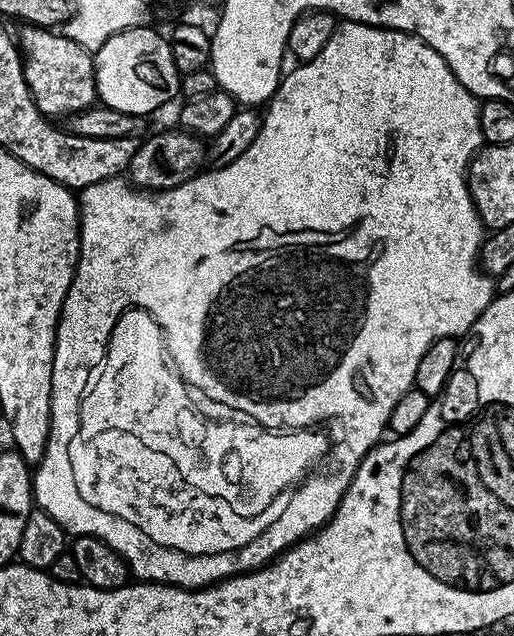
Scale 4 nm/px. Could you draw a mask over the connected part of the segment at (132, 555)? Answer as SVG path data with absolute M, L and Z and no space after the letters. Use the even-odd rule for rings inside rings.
M340 20L340 21L339 21L339 22L338 22L338 24L336 24L336 26L335 26L335 30L334 30L334 31L333 31L333 35L332 35L332 37L331 37L331 38L330 38L330 39L329 39L329 43L325 43L325 47L324 47L324 48L323 48L323 50L322 50L322 51L321 51L321 52L320 52L320 53L319 53L319 54L318 54L318 55L316 55L316 56L315 56L315 58L314 58L314 59L309 59L309 60L308 60L308 61L305 61L305 62L302 62L302 63L299 63L299 64L296 64L296 65L295 65L295 66L294 66L294 67L295 67L295 68L296 68L296 69L295 69L295 70L293 70L293 71L292 71L292 73L291 73L291 74L289 74L289 73L290 73L290 72L288 72L288 73L287 73L287 74L286 74L286 76L284 76L284 77L283 77L283 78L282 78L282 80L280 80L280 83L279 83L279 86L278 86L278 87L277 87L277 91L276 91L276 92L275 92L275 94L274 94L274 95L273 95L273 96L271 96L271 99L270 99L270 101L268 101L268 102L266 102L266 105L265 105L265 110L266 110L266 109L267 109L267 114L266 114L266 113L265 113L265 112L264 112L264 113L263 113L263 114L262 114L262 117L261 117L261 120L260 120L260 122L259 122L259 130L258 130L258 131L257 131L257 139L253 139L253 143L252 143L252 144L251 144L251 145L250 145L250 146L249 146L249 148L247 148L247 150L245 150L245 152L243 152L243 153L242 153L242 154L241 154L241 155L237 155L237 159L233 159L233 163L229 163L229 164L228 164L228 165L226 165L226 166L225 166L225 167L221 167L221 168L220 168L220 169L212 169L212 170L210 170L210 171L201 171L201 172L200 172L200 173L199 173L199 174L197 174L197 176L195 176L195 177L194 177L194 178L193 178L193 179L189 179L189 180L188 180L188 181L186 181L186 182L185 182L185 183L181 183L181 184L180 184L180 185L178 185L178 186L177 186L177 187L173 187L173 188L172 188L172 189L156 189L156 190L154 190L154 191L144 191L144 190L142 190L142 189L137 189L137 188L135 188L135 186L134 186L134 185L132 185L132 184L130 184L130 183L128 183L128 182L127 182L127 181L126 181L126 180L123 180L123 179L112 179L112 180L109 180L109 181L102 181L102 182L101 182L101 183L93 183L93 184L92 184L92 185L90 185L90 186L89 186L89 188L87 188L87 189L84 189L84 190L82 190L82 192L80 192L80 193L79 193L79 194L78 194L78 197L77 197L77 200L78 200L78 203L79 203L79 262L78 262L78 263L77 263L77 267L76 267L76 268L75 268L75 274L74 274L74 275L73 275L73 279L72 279L72 280L71 280L71 286L70 286L70 287L69 287L69 291L68 291L68 292L67 292L67 294L66 294L66 295L65 295L65 303L64 303L64 304L63 304L63 310L61 310L61 312L60 312L60 313L59 313L59 326L58 326L58 327L57 327L57 328L55 328L55 350L54 350L54 351L53 351L53 387L52 387L52 388L51 388L51 426L50 426L50 427L49 427L49 435L48 435L48 436L47 436L47 446L46 446L46 447L45 447L45 451L44 451L44 452L43 452L43 457L42 457L42 458L41 458L41 460L39 460L39 463L38 463L38 465L36 465L36 466L34 466L34 469L33 469L33 501L34 501L34 504L35 504L35 505L36 505L36 506L38 506L38 508L39 508L39 509L40 509L40 510L42 510L42 512L45 512L45 513L48 513L48 514L49 514L49 516L50 516L50 517L51 517L51 518L52 518L52 519L54 519L54 521L56 521L56 522L57 522L57 524L59 524L59 525L60 525L60 527L61 527L61 528L62 528L62 529L64 529L64 531L66 531L66 533L67 533L67 534L68 534L68 535L74 535L74 536L75 536L75 537L97 537L97 538L99 538L99 540L101 540L101 541L103 541L103 542L105 542L105 543L106 543L106 545L108 545L108 546L109 546L109 547L110 547L110 548L111 548L111 550L112 550L112 551L114 551L114 552L115 552L115 553L118 553L118 554L119 554L119 556L120 556L120 557L122 557L122 559L123 559L123 561L124 561L124 562L125 562L125 564L126 564L126 565L127 565L127 568L128 568L128 570L129 570L129 573L130 573L130 576L131 576L131 577L132 577L132 578L135 578L135 579L138 579L138 580L139 580L139 581L140 581L140 582L143 582L143 583L158 583L158 584L161 584L161 585L178 585L178 586L179 586L179 588L180 588L180 589L190 589L190 590L193 590L193 589L202 589L202 588L204 588L204 587L206 587L206 586L209 586L209 585L214 585L214 584L215 584L215 582L216 582L216 581L224 581L224 579L225 579L225 578L227 578L227 577L235 577L235 576L236 576L236 575L237 575L237 574L238 574L238 573L251 573L251 572L253 572L253 570L254 570L254 569L262 569L262 568L263 568L263 566L264 566L264 565L268 565L268 563L270 563L270 561L273 561L273 560L275 560L275 558L276 558L276 557L278 557L278 556L279 556L279 554L280 554L280 553L282 553L282 552L283 552L283 550L284 550L284 549L290 549L290 548L291 548L291 547L292 547L292 545L295 545L295 544L296 544L296 542L298 542L298 541L301 541L301 540L303 540L303 539L304 539L304 537L306 537L306 536L308 536L308 535L310 535L310 534L312 534L312 533L314 533L314 532L315 532L315 530L317 530L317 529L320 529L320 527L321 527L321 526L322 526L322 525L326 525L326 524L327 524L327 522L328 522L328 521L330 521L330 520L331 520L331 517L332 517L332 516L333 516L333 515L334 515L334 514L335 514L335 512L336 512L336 511L337 511L337 507L338 507L338 506L339 506L339 504L340 504L340 503L341 503L341 499L342 499L342 498L343 498L343 496L344 496L344 495L345 495L345 491L346 491L346 490L347 490L347 487L348 487L348 483L350 483L350 482L351 482L351 479L352 479L352 475L353 475L353 474L355 474L355 471L356 471L356 469L357 469L357 467L358 467L358 466L359 466L359 465L360 465L360 463L361 463L361 462L362 462L362 461L363 461L363 456L365 456L365 455L366 455L366 454L367 454L367 452L369 452L369 451L370 451L370 450L371 450L371 449L373 449L373 448L375 448L375 446L376 446L376 445L378 445L378 444L380 444L380 442L382 442L382 441L383 441L383 440L384 440L384 437L385 437L385 434L386 434L386 433L387 433L387 432L388 432L388 429L389 429L389 426L390 426L390 424L391 424L391 416L392 416L392 415L393 415L393 407L397 407L397 403L398 403L398 402L399 402L399 401L400 401L400 400L401 400L401 398L402 398L402 397L404 397L404 396L405 396L405 395L406 395L406 394L407 394L407 393L410 393L410 392L412 392L412 389L413 389L413 386L414 386L414 384L415 384L415 376L416 376L416 375L417 375L417 363L421 363L421 355L425 355L425 351L429 351L429 347L430 347L430 346L431 346L431 344L433 344L433 343L434 343L434 342L435 342L435 341L436 341L436 340L437 340L437 339L445 339L445 338L446 338L446 337L454 337L454 338L456 338L456 339L459 339L459 338L462 338L462 337L463 337L463 336L464 336L464 334L466 334L466 333L467 333L467 332L468 332L468 330L470 330L470 327L471 327L471 324L473 324L473 323L474 323L474 321L475 321L475 320L477 320L477 319L478 319L478 317L480 317L480 316L481 316L481 314L482 314L482 313L483 313L483 312L485 312L485 310L487 310L487 308L488 308L488 307L489 307L489 303L490 303L490 302L491 302L491 301L492 301L492 299L493 299L493 298L494 298L494 297L495 297L495 296L496 296L496 293L497 293L497 285L496 285L496 282L495 282L495 281L494 281L494 280L492 280L492 278L490 278L490 277L488 277L488 276L487 276L487 274L486 274L486 273L484 273L484 272L483 272L483 270L482 270L482 268L481 268L481 266L480 266L480 264L479 264L479 249L480 249L480 247L481 247L481 246L482 246L482 245L483 245L483 239L484 239L484 236L485 236L485 226L484 226L484 224L483 224L483 221L482 221L482 219L480 219L480 218L479 218L479 212L478 212L478 211L477 211L477 210L475 210L475 204L474 204L474 203L473 203L473 199L472 199L472 198L471 198L471 192L470 192L470 191L469 191L469 187L468 187L468 186L467 186L467 168L468 168L468 167L470 167L470 165L471 165L471 160L473 160L473 158L474 158L474 157L475 157L475 155L476 155L476 153L478 153L478 152L479 152L479 150L480 150L480 148L481 148L481 146L482 146L482 145L483 145L483 144L484 144L484 140L483 140L483 132L482 132L482 131L481 131L481 115L480 115L480 114L479 114L479 107L480 107L480 104L481 104L481 101L480 101L480 98L478 98L478 97L476 97L476 96L475 96L475 94L473 94L473 93L470 93L470 91L469 91L469 90L467 90L467 89L466 89L466 87L465 87L465 86L464 86L464 85L463 85L463 84L462 84L462 83L460 83L460 82L459 82L459 80L458 80L458 79L457 79L457 75L456 75L456 74L455 74L455 72L453 72L453 71L452 71L452 69L451 69L451 68L450 68L450 67L449 67L449 63L445 63L445 59L441 59L441 55L440 55L440 54L439 54L439 53L438 53L438 52L437 52L437 51L433 51L433 47L429 47L429 46L428 46L428 45L426 45L426 43L424 43L424 41L423 41L423 40L421 40L421 38L420 38L420 37L417 37L417 36L415 36L415 34L413 34L413 33L403 33L403 32L402 32L402 31L401 31L401 30L399 30L399 29L383 29L383 28L382 28L382 27L380 27L380 25L366 25L366 24L365 24L365 23L361 23L361 22L360 22L360 21L344 21L344 20ZM131 301L132 301L132 303L133 303L133 304L135 304L135 305L140 305L140 307L141 307L141 308L143 308L143 309L144 309L144 310L143 310L143 309L127 309L127 308L129 308L129 307L130 307L130 305L131 305ZM166 357L172 357L172 358L173 358L173 359L177 359L177 360L179 360L179 362L180 362L180 363L181 363L181 368L183 368L183 373L187 373L187 377L191 377L191 381L195 381L195 385L200 385L200 386L201 386L201 387L200 387L200 388L199 388L199 417L195 417L195 413L191 413L191 409L187 409L187 397L183 397L183 389L179 389L179 381L175 381L175 377L171 377L171 373L167 373L167 365L163 365L163 361L164 361L164 360L165 360L165 359L166 359ZM98 365L99 365L99 377L95 377L95 378L93 378L93 379L92 379L92 381L91 381L91 372L93 372L93 371L94 371L94 369L95 369L95 368L97 368L97 367L98 367ZM328 416L331 416L331 419L333 419L333 421L331 421L331 423L338 423L338 425L339 425L339 434L340 434L340 435L341 435L341 440L340 440L340 445L339 445L339 449L337 449L337 450L336 450L336 454L337 454L337 456L338 456L338 457L339 457L339 458L340 458L340 459L341 459L341 476L340 476L340 478L326 478L326 479L320 479L320 480L316 480L316 481L310 481L310 482L309 482L309 483L308 483L308 484L307 484L307 485L306 485L306 487L303 487L303 488L302 488L302 492L300 492L300 493L298 493L298 495L296 495L296 496L294 496L294 497L292 497L292 498L289 498L289 499L288 499L288 505L289 505L289 508L288 508L288 509L287 509L287 512L286 512L286 513L285 513L285 514L283 514L283 518L281 518L281 519L280 519L280 521L278 521L278 522L277 522L277 523L276 523L276 518L277 518L277 513L279 513L279 511L277 511L277 501L275 501L275 499L277 499L277 493L279 493L279 491L280 491L280 489L283 489L283 486L286 486L286 487L288 487L288 488L290 488L290 487L291 487L291 485L290 485L290 484L291 484L291 482L293 482L293 481L294 481L294 480L295 480L295 478L296 478L296 477L299 477L299 474L302 474L302 475L304 475L304 471L303 471L303 469L306 469L306 467L307 467L307 465L309 465L309 464L311 464L311 461L312 461L312 460L314 460L314 458L315 458L315 456L318 456L318 454L319 454L319 452L322 452L322 449L323 449L323 445L325 445L325 437L327 437L327 435L329 435L329 433L327 433L327 425L323 425L323 423L327 423L327 417L328 417ZM147 509L155 509L155 511L151 511L151 513L153 513L153 515L155 515L155 517L159 517L159 519L153 519L153 523L159 523L159 529L167 529L167 527L165 527L165 525L163 525L163 523L165 523L165 519L167 519L167 523L169 523L169 521L171 521L171 525L179 525L179 523L183 523L183 531L197 531L197 535L199 535L199 549L200 549L200 551L202 551L202 552L203 552L203 555L189 555L189 554L188 554L188 553L187 553L187 537L183 537L183 541L179 541L179 537L175 537L175 541L171 541L171 547L167 547L167 541L163 541L163 537L159 537L159 543L153 543L153 539L149 539L149 535L145 535L145 534L144 534L144 533L143 533L143 532L142 532L142 531L141 531L141 526L139 526L139 515L141 515L141 513L149 513L149 511L147 511Z

